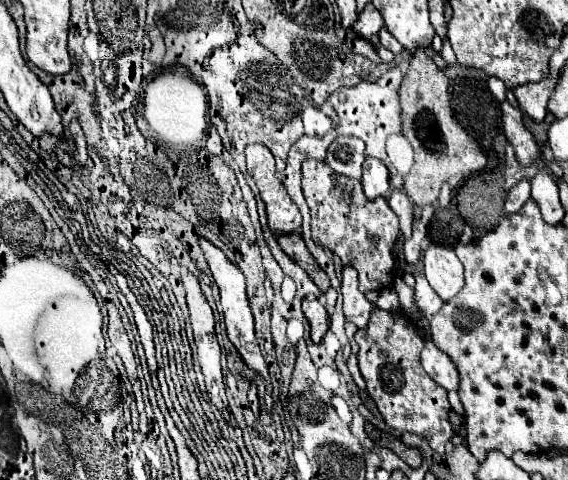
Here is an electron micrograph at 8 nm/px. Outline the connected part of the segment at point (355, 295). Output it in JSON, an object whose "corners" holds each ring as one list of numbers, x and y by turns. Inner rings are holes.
{"corners":[[345,265,341,271,341,297,345,317,357,327,367,325,373,303,369,303,365,295,357,289,357,271,351,265]]}

